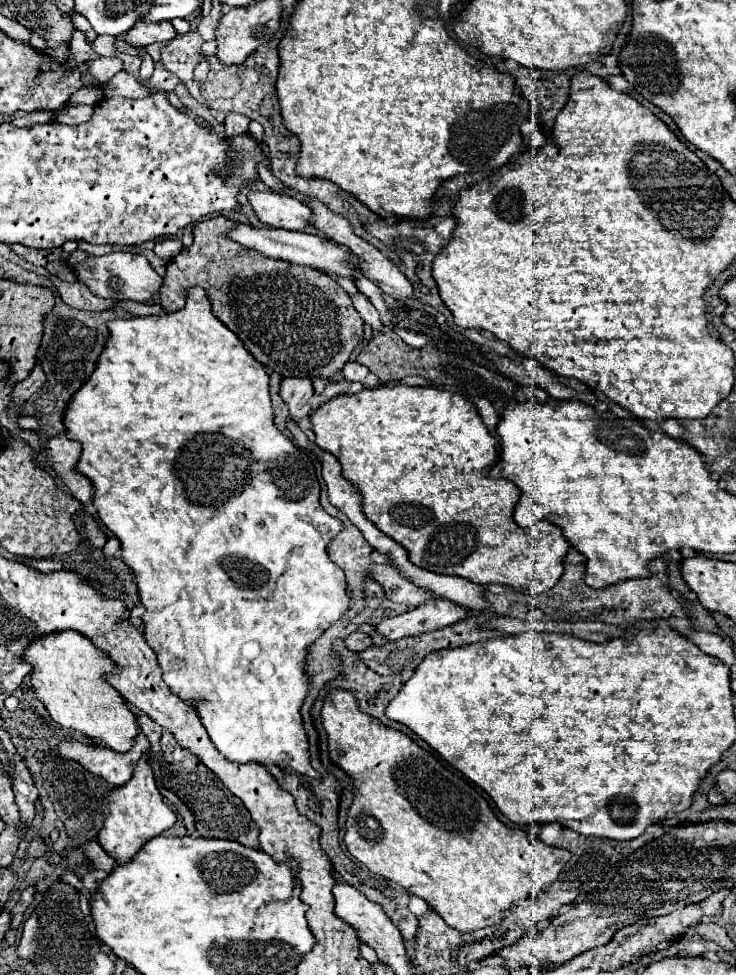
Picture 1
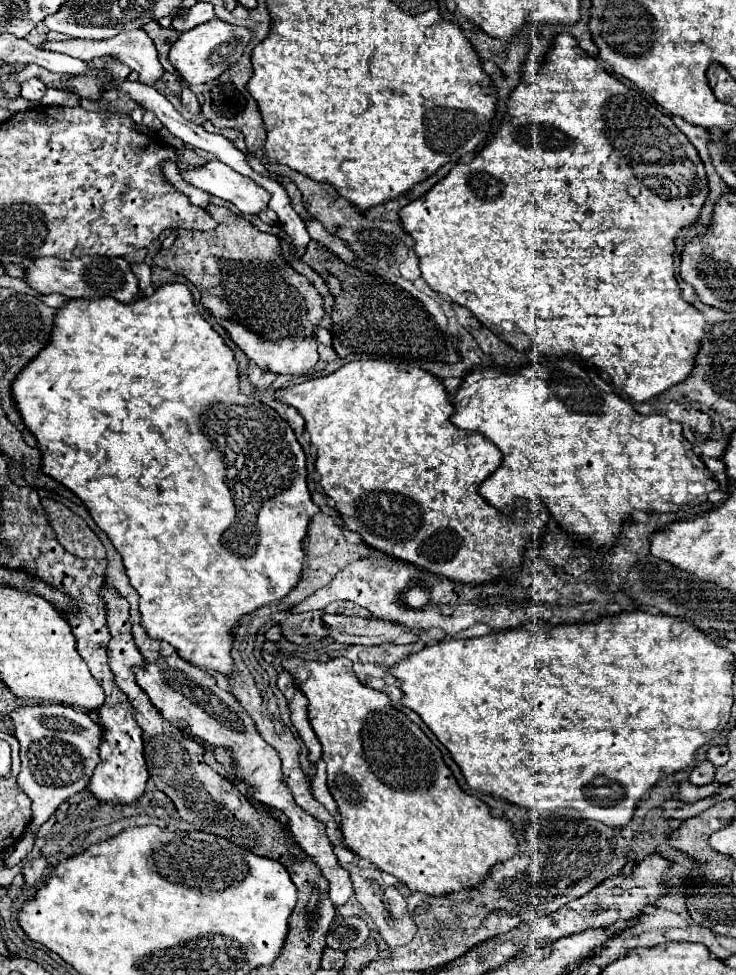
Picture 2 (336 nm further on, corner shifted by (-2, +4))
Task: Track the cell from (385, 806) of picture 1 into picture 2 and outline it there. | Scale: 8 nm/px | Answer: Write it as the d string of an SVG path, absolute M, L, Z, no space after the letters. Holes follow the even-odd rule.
M285 657L281 659L281 667L283 671L293 671L293 677L295 681L299 683L299 689L303 691L303 695L307 697L307 717L309 717L309 723L323 747L323 755L321 759L327 763L327 785L329 785L329 791L337 803L337 811L341 815L341 831L343 831L343 841L349 849L353 849L359 857L363 859L369 859L373 865L377 865L381 871L385 873L391 873L395 875L401 883L405 883L411 891L423 891L423 893L431 893L431 895L447 895L447 893L455 893L457 889L471 889L471 887L477 887L479 883L485 881L489 869L499 863L499 861L507 861L509 857L513 857L515 853L519 853L517 849L517 841L513 837L513 831L511 831L511 825L507 819L503 817L493 817L489 813L489 807L479 801L477 797L473 795L467 795L465 791L461 791L461 787L457 785L455 777L451 775L449 767L443 763L443 757L441 757L441 751L431 743L431 739L415 725L407 719L405 713L397 711L393 705L391 705L391 699L381 693L381 691L373 691L365 685L359 683L359 679L355 677L353 669L351 669L351 661L347 661L345 657L335 657L335 659L329 659L325 663L321 661L305 661L301 657Z

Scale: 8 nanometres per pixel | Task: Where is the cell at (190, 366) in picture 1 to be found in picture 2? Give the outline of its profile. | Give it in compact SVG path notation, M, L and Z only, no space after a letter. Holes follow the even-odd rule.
M167 283L167 285L161 285L151 297L139 297L139 299L135 299L133 303L127 303L127 305L123 305L123 303L119 303L119 301L113 301L111 297L99 297L99 299L69 299L63 307L57 309L55 319L53 319L53 331L51 331L49 341L47 341L47 345L43 347L43 351L37 353L37 357L35 357L29 365L25 365L25 367L17 373L17 377L11 381L11 397L13 397L13 401L15 401L17 411L21 413L21 419L23 419L23 423L25 423L25 427L27 427L27 429L35 435L35 439L37 439L37 445L39 445L39 451L41 451L41 457L43 457L41 471L43 471L45 475L53 477L55 481L63 483L67 489L71 489L71 491L85 503L85 507L87 507L89 515L93 517L93 521L95 521L95 523L99 525L99 529L111 539L111 543L115 545L115 549L117 549L119 555L123 557L123 565L125 565L125 569L127 569L127 577L129 577L133 589L135 589L137 595L139 595L141 627L145 629L145 633L147 633L151 639L167 641L169 645L173 645L173 647L177 649L179 657L185 659L187 663L191 663L191 665L195 665L195 667L203 667L203 669L207 669L207 671L213 673L213 675L225 675L225 677L229 677L229 675L233 673L233 659L231 659L231 655L229 655L231 645L233 645L233 637L229 635L229 633L231 633L229 629L233 629L233 627L237 625L239 617L243 617L245 613L251 613L251 611L255 611L255 609L259 609L259 607L263 607L263 605L267 605L267 603L275 603L275 601L283 599L283 597L295 587L295 583L301 579L303 561L305 561L305 551L303 551L303 547L301 547L301 541L303 541L305 533L307 533L309 519L317 513L319 507L311 501L311 495L309 495L309 489L307 489L307 483L305 483L305 475L307 475L307 471L305 471L305 453L303 453L301 445L297 443L297 439L295 439L295 435L293 435L293 429L287 425L287 421L285 421L275 409L271 409L271 407L265 405L265 403L261 403L261 401L255 399L255 397L247 397L247 395L241 395L241 393L239 393L239 373L237 373L235 355L233 355L233 351L225 345L225 341L213 331L213 327L201 317L201 313L197 311L197 307L195 307L195 303L193 303L193 295L191 295L191 291L187 289L187 285L183 285L183 283Z

